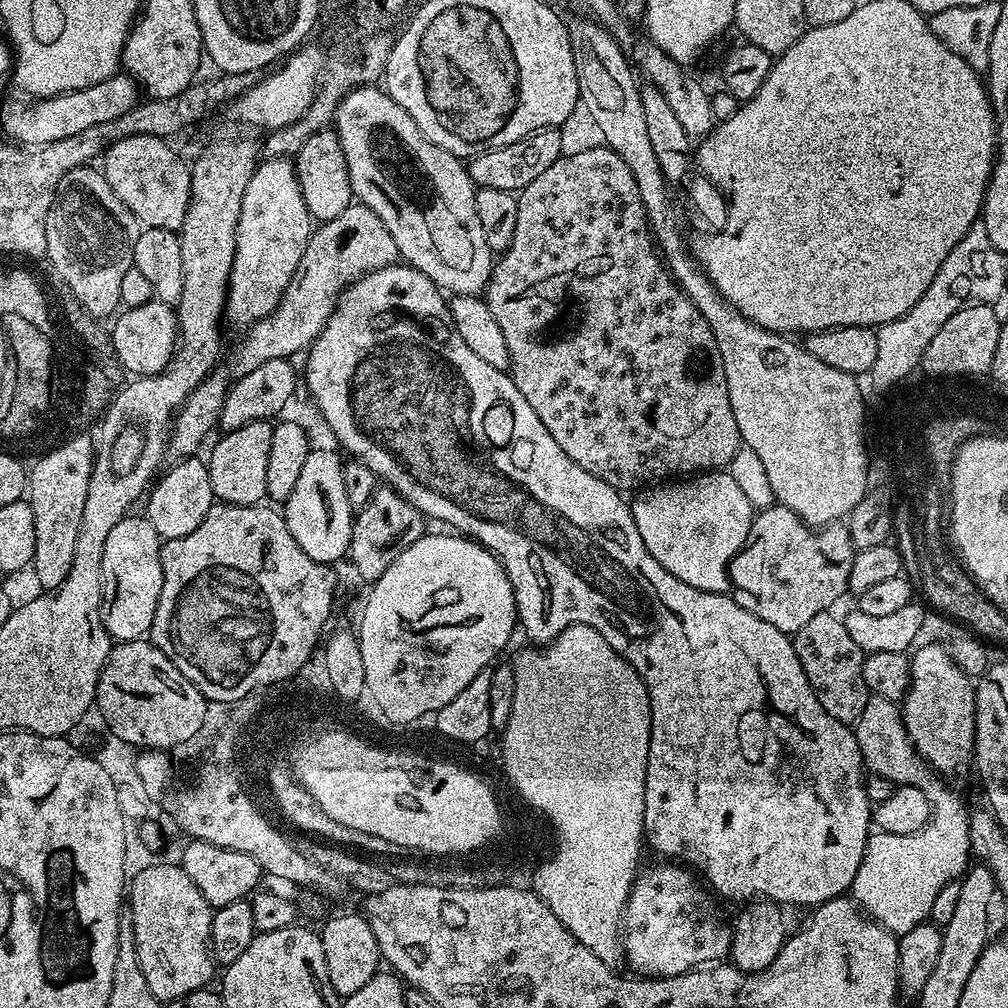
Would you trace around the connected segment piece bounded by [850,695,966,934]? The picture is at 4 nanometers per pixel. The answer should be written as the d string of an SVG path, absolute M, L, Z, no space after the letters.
M869 695L866 710L862 710L862 718L854 725L856 741L864 759L865 769L874 770L875 775L891 780L893 784L913 784L926 798L932 807L932 817L922 830L909 836L885 836L883 834L869 835L868 845L862 858L862 866L858 866L858 874L850 889L851 899L860 905L860 911L869 920L875 920L886 931L893 934L903 934L914 930L914 926L925 923L932 915L934 898L938 898L945 884L953 883L954 878L964 875L965 865L960 865L960 844L962 848L962 816L960 808L948 788L943 788L941 777L925 764L923 758L916 753L916 748L904 729L902 712L893 701Z

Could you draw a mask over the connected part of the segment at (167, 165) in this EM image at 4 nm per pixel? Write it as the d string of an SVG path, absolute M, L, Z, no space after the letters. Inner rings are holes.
M154 136L124 137L104 149L102 171L112 192L122 198L122 206L134 214L144 228L176 232L186 218L192 193L192 170L167 139Z

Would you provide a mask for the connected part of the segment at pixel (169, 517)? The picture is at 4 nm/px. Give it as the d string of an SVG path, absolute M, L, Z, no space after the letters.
M199 455L180 458L175 463L164 477L161 475L151 485L146 496L147 518L161 541L186 538L186 534L192 533L197 526L202 526L202 518L206 518L214 503L207 463Z

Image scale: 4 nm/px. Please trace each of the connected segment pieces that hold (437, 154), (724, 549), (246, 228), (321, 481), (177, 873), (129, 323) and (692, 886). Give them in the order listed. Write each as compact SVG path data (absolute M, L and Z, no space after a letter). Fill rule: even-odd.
M380 86L352 91L338 106L334 131L346 158L353 197L382 218L382 226L390 230L390 238L394 238L394 246L398 246L400 260L409 268L417 268L426 274L426 278L445 293L480 296L488 286L494 253L486 244L478 220L475 210L477 187L470 178L465 161L430 142L422 130L418 130L418 122L414 122L414 118L410 118L410 114L406 114L406 110L402 110L402 106L398 106L398 102L394 102L394 98L390 98Z
M713 470L675 482L660 482L637 496L640 497L636 501L633 499L630 507L634 526L638 526L638 534L642 534L646 550L650 550L650 554L654 554L654 558L674 574L674 578L686 582L686 586L694 586L703 592L727 593L730 588L728 565L748 543L748 531L754 519L752 503L746 498L742 486L734 482L731 471Z
M288 158L261 159L250 178L250 183L246 185L246 194L242 194L242 214L238 214L236 249L228 279L226 316L229 321L232 319L236 324L251 326L276 309L286 286L296 276L298 266L302 262L302 254L306 250L306 242L312 237L313 231L314 221L302 198L293 161Z
M309 451L306 458L306 466L302 466L302 474L298 477L298 483L294 490L290 490L290 498L283 501L282 515L290 534L294 534L294 542L314 558L314 562L335 565L336 560L344 560L350 546L350 534L352 533L352 517L354 510L350 502L346 502L346 486L342 482L344 464L332 452Z
M179 863L152 864L149 868L142 869L133 880L131 877L130 887L126 892L126 908L132 918L134 942L142 975L146 978L146 986L150 986L150 994L154 994L156 1000L177 1000L211 985L208 983L212 980L212 968L214 969L214 958L210 953L214 909L206 902L206 898L202 898L202 890L198 890L198 886L190 882L190 874L186 874Z
M153 298L142 306L124 308L115 320L116 325L111 325L110 335L116 356L120 359L120 367L125 373L132 372L128 374L136 378L153 376L172 361L178 343L178 325L173 305Z
M660 862L657 868L648 868L645 872L643 869L632 881L632 889L624 907L622 956L626 964L628 960L637 977L657 978L678 976L723 961L732 951L732 930L729 921L720 917L715 902L713 893L691 871L675 863Z

